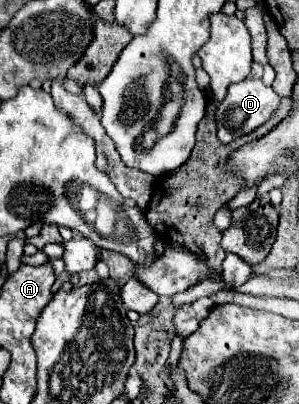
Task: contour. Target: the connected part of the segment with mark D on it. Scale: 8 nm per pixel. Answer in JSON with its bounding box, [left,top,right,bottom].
[216,79,280,143]

